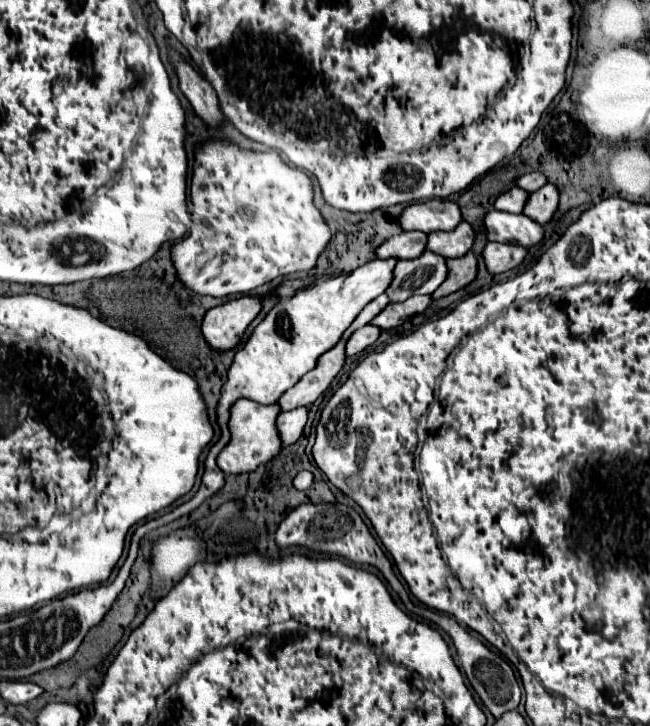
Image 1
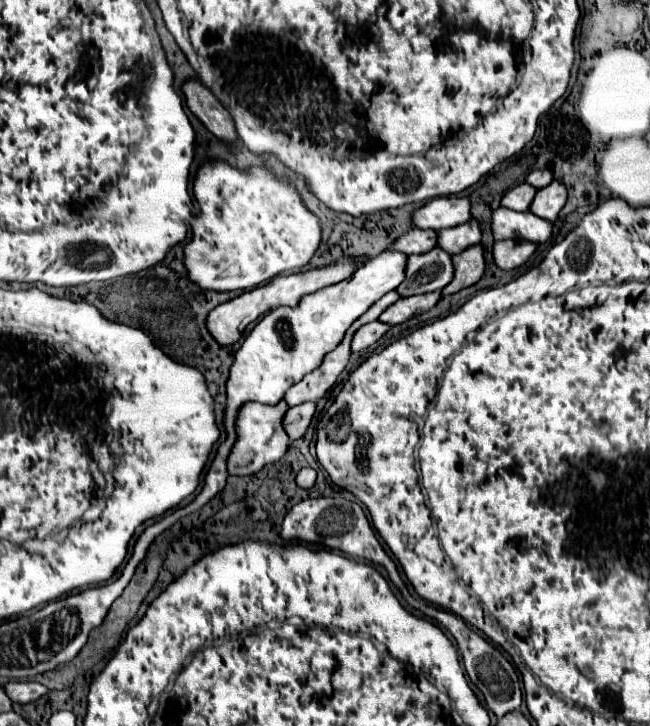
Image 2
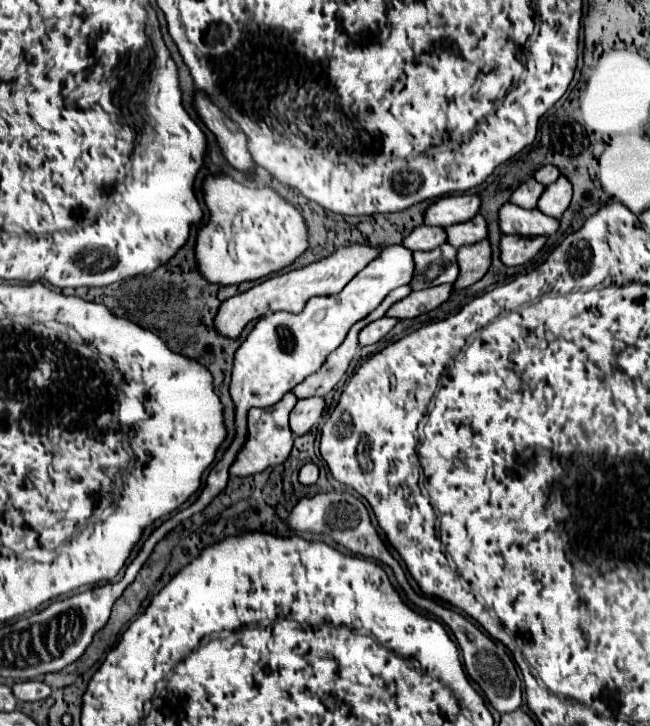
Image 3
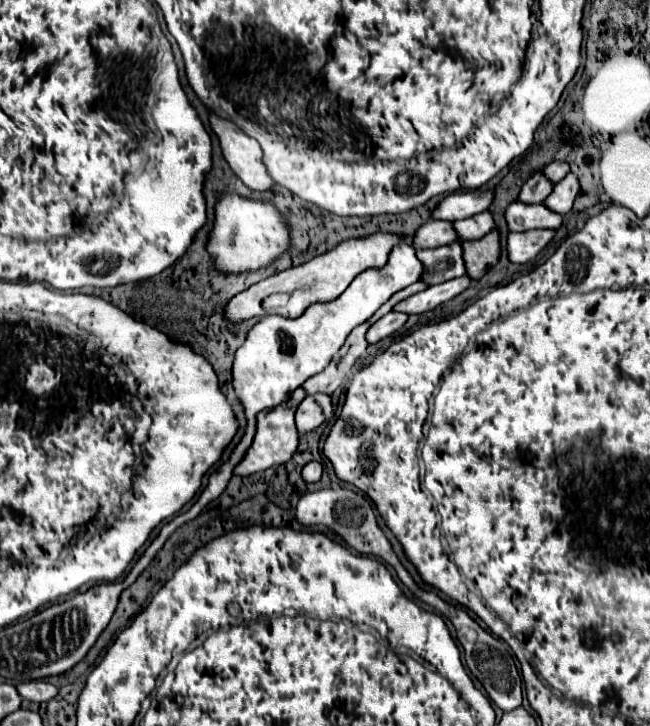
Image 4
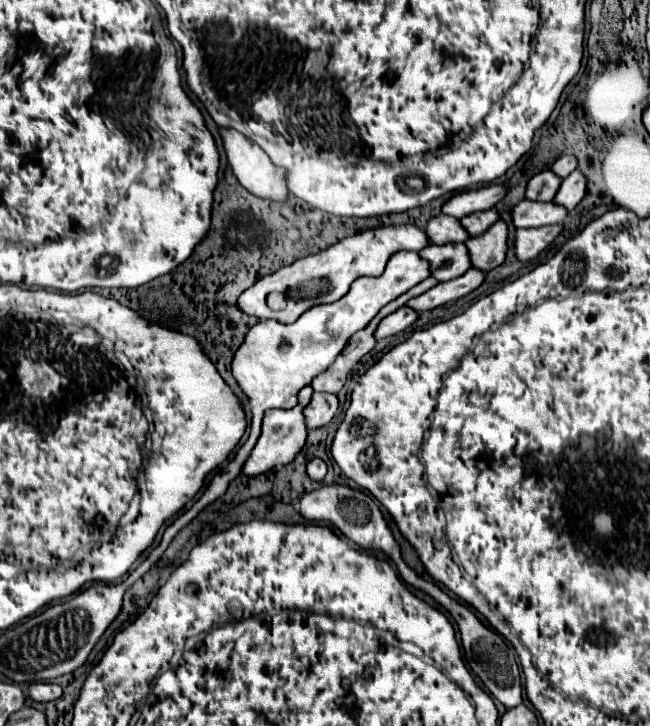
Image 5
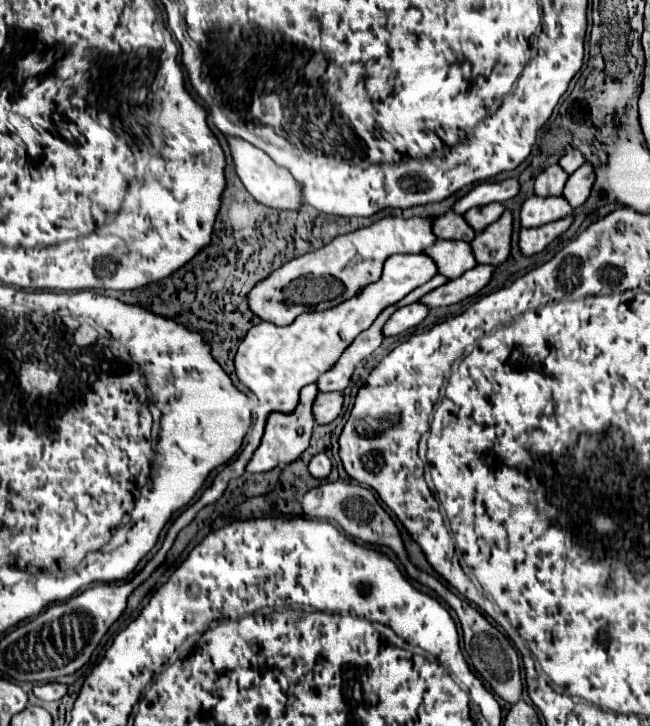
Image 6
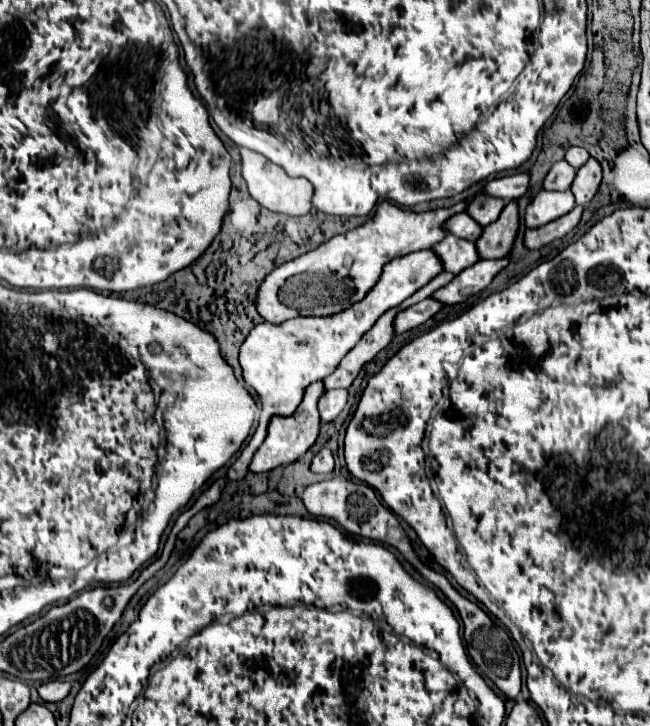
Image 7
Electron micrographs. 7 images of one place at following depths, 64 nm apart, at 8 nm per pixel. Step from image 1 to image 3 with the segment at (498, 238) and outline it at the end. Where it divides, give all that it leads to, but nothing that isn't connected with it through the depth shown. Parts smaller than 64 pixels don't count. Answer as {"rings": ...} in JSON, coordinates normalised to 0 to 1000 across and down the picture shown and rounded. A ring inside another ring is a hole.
{"rings":[[[775,281],[766,292],[766,311],[772,322],[794,325],[849,325],[858,317],[858,303],[825,287],[806,289],[791,281]]]}

